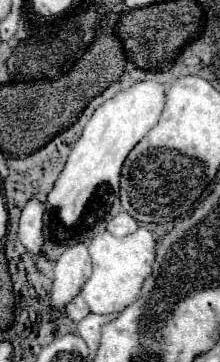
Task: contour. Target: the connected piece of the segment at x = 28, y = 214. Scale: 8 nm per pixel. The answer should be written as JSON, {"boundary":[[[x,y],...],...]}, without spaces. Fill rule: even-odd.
{"boundary":[[[30,198],[20,214],[18,240],[34,256],[38,256],[42,246],[42,214],[44,214],[44,204],[38,198]]]}

